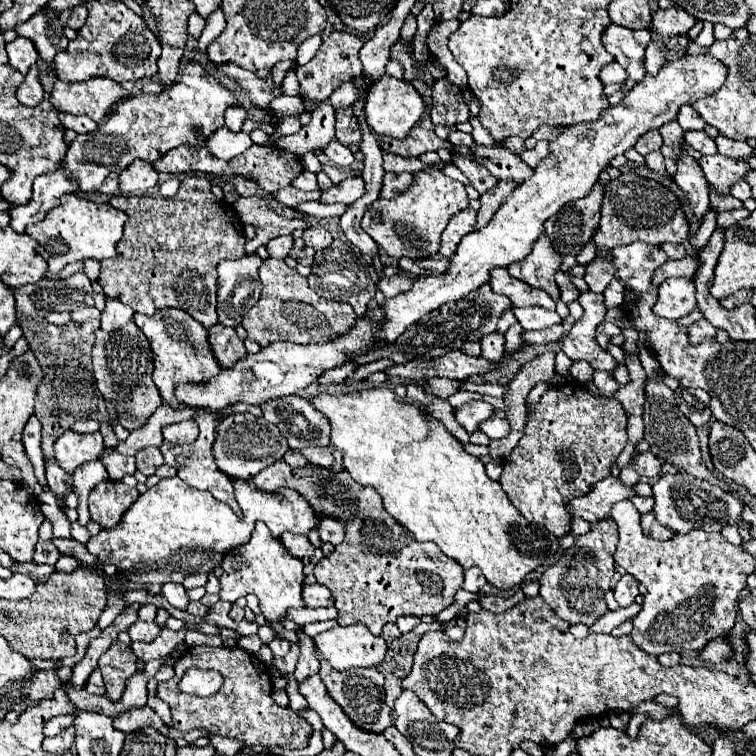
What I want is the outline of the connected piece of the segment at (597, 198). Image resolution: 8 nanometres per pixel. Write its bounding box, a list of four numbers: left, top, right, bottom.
[545,182,603,254]

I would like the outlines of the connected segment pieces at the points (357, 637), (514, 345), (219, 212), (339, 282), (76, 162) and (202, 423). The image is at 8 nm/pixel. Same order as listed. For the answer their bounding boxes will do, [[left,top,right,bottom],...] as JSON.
[[313,624,387,670],[505,324,523,354],[99,174,247,328],[309,240,377,316],[61,62,233,192],[159,410,237,512]]

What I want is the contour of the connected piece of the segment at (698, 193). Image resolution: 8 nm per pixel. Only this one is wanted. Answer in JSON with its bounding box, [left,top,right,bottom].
[673,148,709,220]

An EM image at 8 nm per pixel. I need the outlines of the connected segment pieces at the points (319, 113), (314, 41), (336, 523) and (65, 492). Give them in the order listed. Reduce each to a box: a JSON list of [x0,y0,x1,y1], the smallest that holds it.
[[277,106,335,156],[297,34,321,64],[319,516,345,546],[45,462,73,508]]

